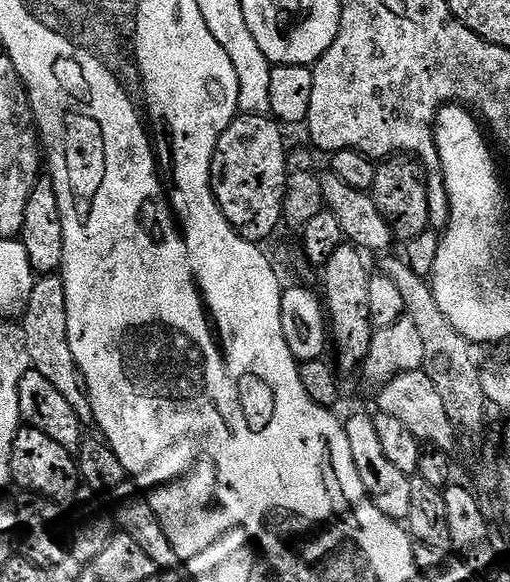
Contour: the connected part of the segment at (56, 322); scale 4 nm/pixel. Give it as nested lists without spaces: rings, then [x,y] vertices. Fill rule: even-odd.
[[[46,274],[35,279],[32,298],[25,314],[20,317],[20,326],[24,330],[31,369],[44,374],[44,378],[48,378],[48,382],[52,382],[52,386],[56,386],[56,390],[64,394],[68,406],[72,406],[72,414],[76,414],[83,429],[93,429],[94,411],[86,393],[86,381],[76,366],[76,358],[72,358],[72,346],[68,346],[68,306],[64,298],[64,282],[61,275]]]

